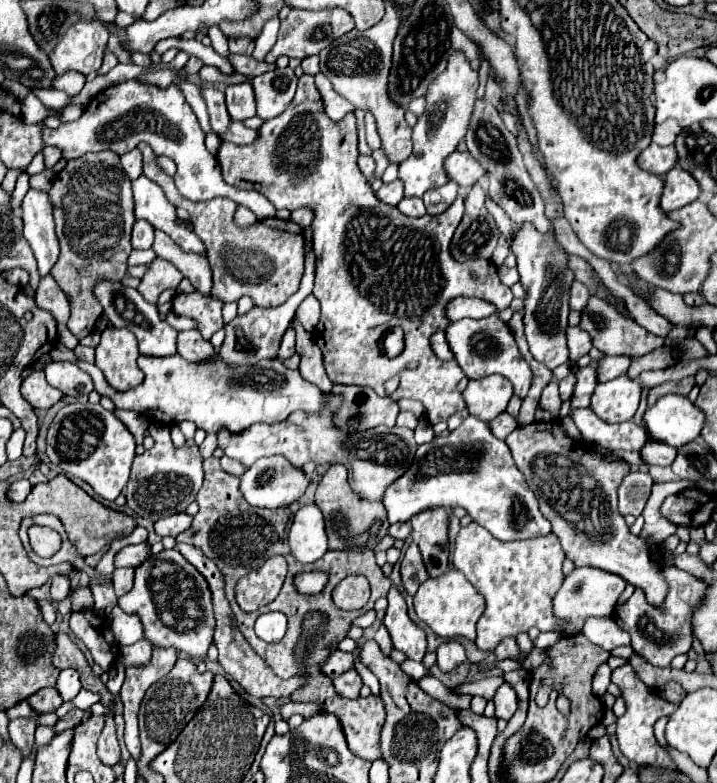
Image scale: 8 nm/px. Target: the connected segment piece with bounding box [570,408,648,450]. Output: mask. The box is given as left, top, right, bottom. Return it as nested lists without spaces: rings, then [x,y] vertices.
[[[576,408],[570,412],[570,418],[582,432],[586,440],[598,442],[602,448],[610,450],[640,450],[648,434],[644,428],[636,426],[634,422],[622,422],[622,424],[608,424],[600,420],[592,408]]]

